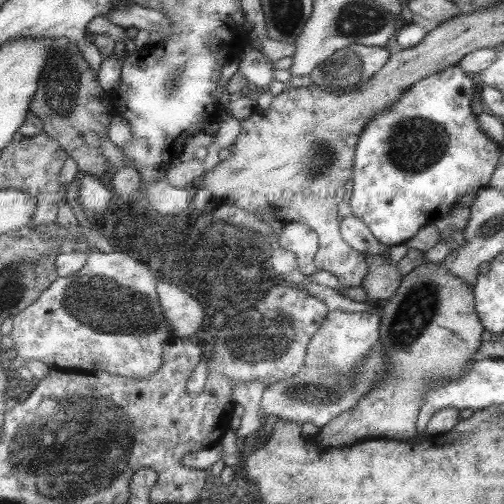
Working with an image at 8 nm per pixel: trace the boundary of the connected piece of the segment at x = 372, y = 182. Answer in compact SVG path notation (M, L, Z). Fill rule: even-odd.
M454 64L447 66L447 68L443 68L443 70L435 72L435 74L427 75L425 78L413 82L411 86L407 86L403 90L403 94L399 94L399 98L395 98L395 102L391 102L391 106L387 106L385 110L379 110L379 113L375 114L375 117L370 122L367 122L367 125L362 129L354 149L352 176L350 177L353 188L351 188L351 194L349 194L351 198L348 207L351 215L367 226L367 229L371 231L377 242L388 247L402 244L424 226L433 225L437 220L443 219L447 211L453 206L453 203L461 196L475 194L479 190L488 187L489 178L499 159L500 148L491 142L490 138L487 138L477 125L476 116L472 114L471 108L469 108L473 91L473 82L459 66Z

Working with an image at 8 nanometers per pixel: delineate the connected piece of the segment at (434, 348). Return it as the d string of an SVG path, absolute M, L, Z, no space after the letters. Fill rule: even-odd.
M424 260L420 266L405 274L395 293L377 307L381 315L377 343L383 346L383 354L389 362L389 375L375 389L365 393L353 409L337 414L318 428L315 438L321 449L346 447L367 437L395 438L396 441L415 439L415 418L424 400L423 392L459 378L461 370L469 364L471 356L476 355L481 344L483 327L473 306L472 288L469 283L451 275L441 263Z

